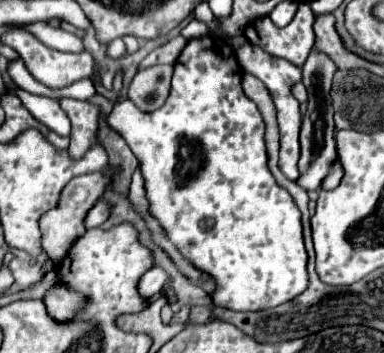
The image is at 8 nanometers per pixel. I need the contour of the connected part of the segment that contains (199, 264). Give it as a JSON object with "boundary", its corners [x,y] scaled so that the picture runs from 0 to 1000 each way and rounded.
{"boundary":[[[523,105],[523,110],[497,110],[471,161],[456,178],[456,207],[451,207],[451,235],[445,235],[445,263],[435,275],[435,286],[393,314],[393,320],[372,320],[367,309],[357,309],[341,286],[305,289],[297,300],[294,320],[284,326],[279,348],[310,371],[320,382],[320,394],[336,405],[341,428],[352,433],[352,445],[367,462],[367,490],[378,507],[378,552],[388,569],[388,598],[393,609],[419,632],[419,643],[430,649],[435,671],[445,677],[445,688],[466,705],[466,717],[518,768],[549,779],[560,790],[560,824],[549,836],[555,864],[565,870],[591,870],[607,881],[677,881],[727,867],[742,856],[758,853],[763,841],[784,836],[799,819],[799,717],[789,700],[789,671],[784,671],[784,603],[773,592],[773,581],[763,575],[763,558],[753,552],[747,535],[727,530],[716,501],[706,496],[701,473],[695,473],[695,433],[690,433],[690,399],[685,399],[685,337],[680,320],[669,309],[669,297],[633,263],[628,252],[628,184],[617,178],[617,161],[607,150],[607,139],[591,133],[591,122],[581,110],[555,110],[555,105]]]}

